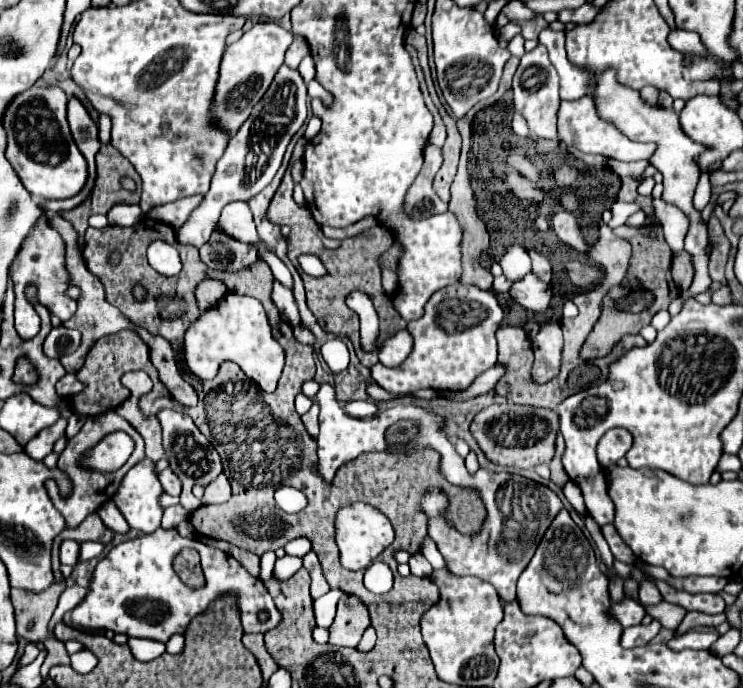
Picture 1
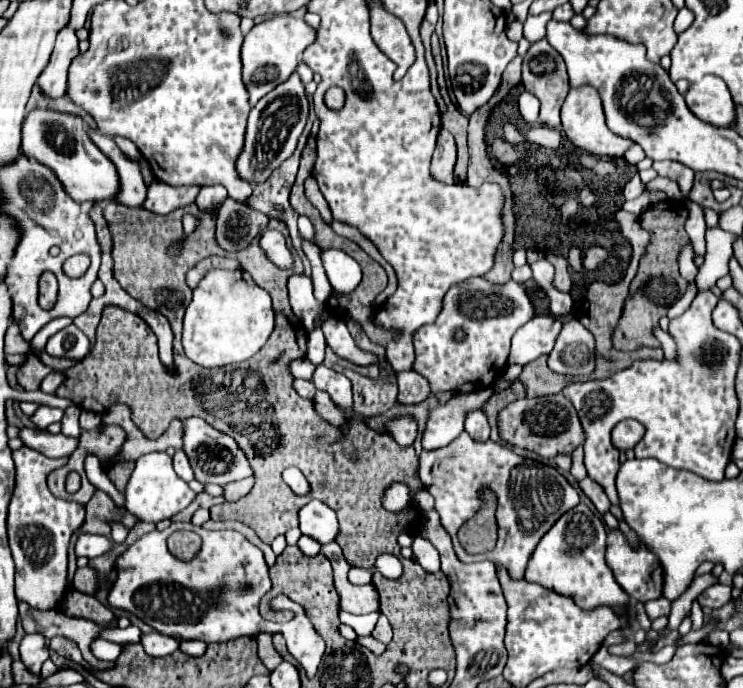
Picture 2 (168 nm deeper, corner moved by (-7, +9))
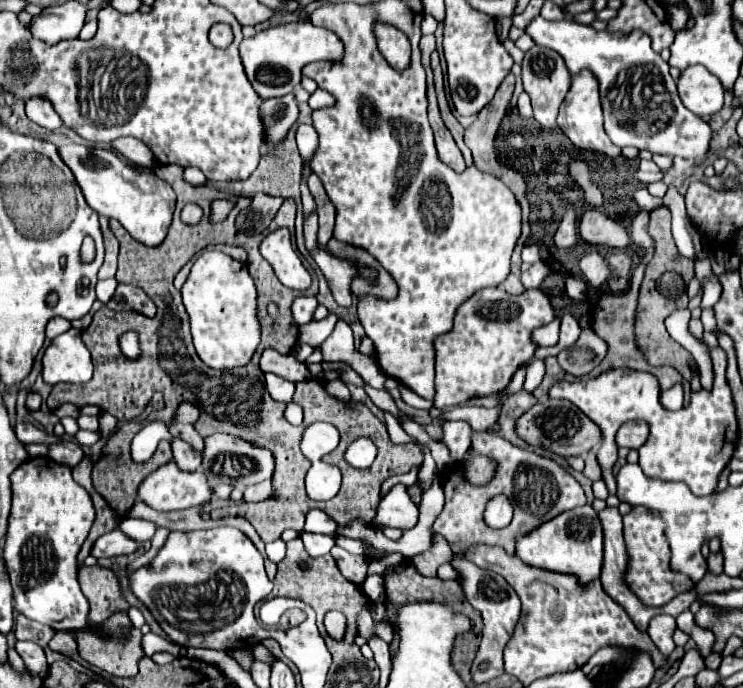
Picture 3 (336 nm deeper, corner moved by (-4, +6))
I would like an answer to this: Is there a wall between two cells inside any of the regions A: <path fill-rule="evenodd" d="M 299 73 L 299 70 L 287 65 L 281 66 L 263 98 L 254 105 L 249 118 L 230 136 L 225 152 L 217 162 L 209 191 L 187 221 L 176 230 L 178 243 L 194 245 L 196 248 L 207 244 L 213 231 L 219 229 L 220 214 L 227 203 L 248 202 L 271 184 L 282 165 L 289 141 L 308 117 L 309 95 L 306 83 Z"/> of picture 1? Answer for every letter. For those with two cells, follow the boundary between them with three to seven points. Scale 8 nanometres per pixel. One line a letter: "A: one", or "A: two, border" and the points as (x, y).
A: one

